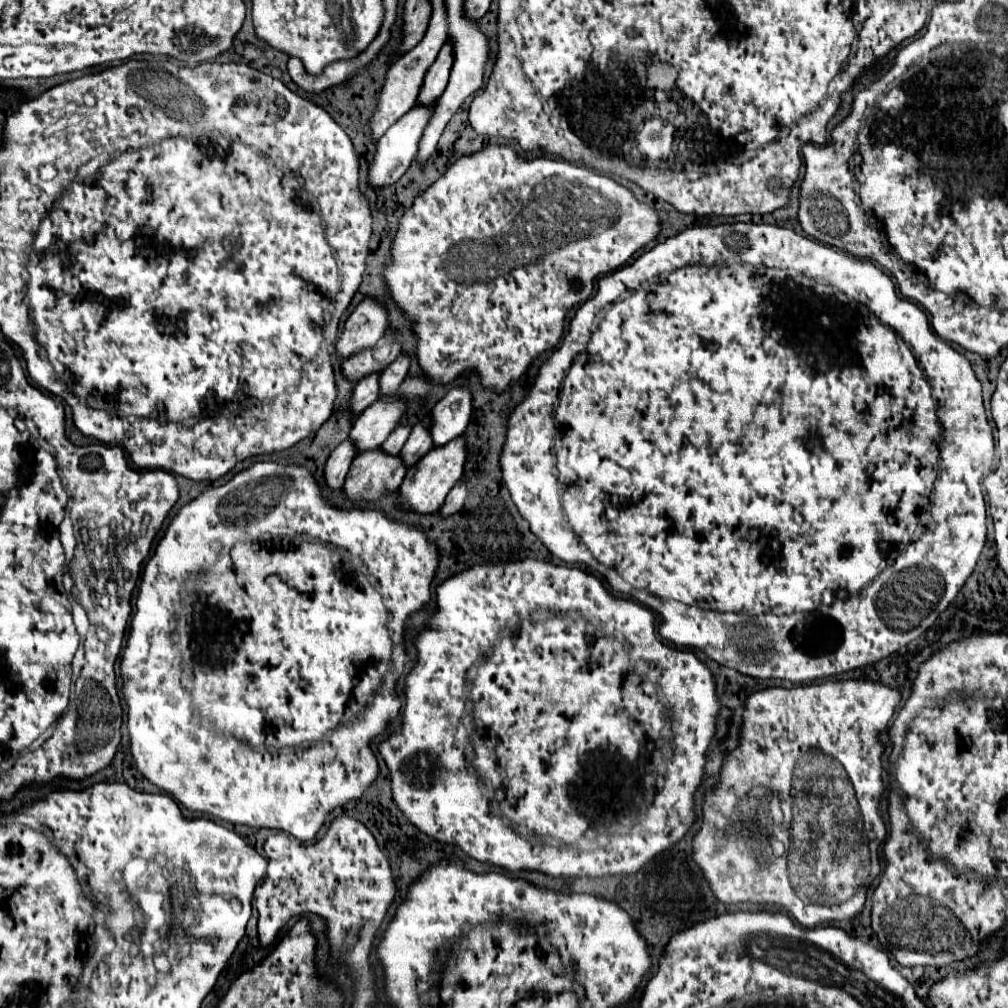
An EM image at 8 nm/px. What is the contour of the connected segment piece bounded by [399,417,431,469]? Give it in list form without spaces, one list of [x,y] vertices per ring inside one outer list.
[[[427,417],[411,429],[411,435],[399,453],[399,459],[403,461],[403,465],[407,469],[413,467],[423,455],[427,455],[431,451],[431,437],[427,435],[427,431],[423,431],[425,421],[427,421]]]

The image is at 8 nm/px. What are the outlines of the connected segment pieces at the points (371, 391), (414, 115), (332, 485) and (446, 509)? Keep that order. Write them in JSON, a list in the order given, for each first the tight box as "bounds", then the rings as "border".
[{"bounds":[349,375,379,419],"border":[[[369,375],[367,379],[363,379],[363,383],[357,383],[349,403],[351,417],[357,419],[371,403],[377,401],[377,395],[379,395],[379,375]]]},{"bounds":[367,107,433,189],"border":[[[413,107],[411,111],[407,111],[407,115],[403,115],[403,119],[399,119],[393,127],[387,129],[383,139],[379,139],[377,153],[369,165],[369,179],[367,179],[373,189],[393,185],[409,169],[409,165],[415,159],[415,147],[419,143],[419,135],[423,133],[427,119],[431,117],[431,111],[433,111],[433,107]]]},{"bounds":[323,439,355,491],"border":[[[345,439],[337,449],[331,451],[331,455],[325,463],[325,471],[323,471],[323,479],[331,491],[337,491],[343,487],[345,475],[351,467],[353,459],[355,459],[355,449],[351,447],[349,439]]]},{"bounds":[439,481,467,519],"border":[[[459,481],[459,483],[451,489],[451,493],[447,495],[445,503],[441,505],[441,509],[439,509],[439,517],[441,517],[441,519],[447,519],[449,515],[457,513],[457,511],[463,507],[465,495],[467,495],[467,485],[465,485],[463,481]]]}]

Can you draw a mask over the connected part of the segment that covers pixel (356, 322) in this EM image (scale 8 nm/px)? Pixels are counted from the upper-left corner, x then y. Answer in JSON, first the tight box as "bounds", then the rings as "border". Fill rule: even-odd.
{"bounds":[335,299,387,359],"border":[[[373,299],[361,301],[345,321],[345,329],[335,345],[341,359],[375,347],[387,327],[387,311]]]}

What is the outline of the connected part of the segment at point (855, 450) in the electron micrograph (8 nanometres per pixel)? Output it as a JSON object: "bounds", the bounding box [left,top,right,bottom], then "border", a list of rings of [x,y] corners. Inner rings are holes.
{"bounds":[501,223,995,684],"border":[[[725,223],[725,225],[689,227],[683,233],[669,237],[663,243],[655,245],[651,251],[643,253],[631,265],[621,267],[615,273],[609,273],[599,281],[597,295],[593,299],[585,301],[581,305],[581,309],[575,313],[571,327],[569,327],[569,333],[563,337],[563,345],[541,365],[541,371],[539,371],[533,387],[529,389],[525,401],[521,405],[517,405],[515,411],[511,413],[505,447],[501,453],[501,471],[503,471],[503,481],[509,489],[511,499],[515,501],[521,517],[529,523],[531,531],[543,541],[543,545],[565,563],[571,563],[571,561],[585,563],[589,569],[601,573],[609,581],[611,589],[617,589],[619,593],[653,609],[661,617],[659,633],[663,639],[671,641],[677,647],[703,649],[717,663],[733,667],[739,673],[749,675],[749,677],[782,679],[793,684],[804,684],[813,682],[815,679],[823,679],[823,677],[833,677],[833,675],[857,669],[857,667],[873,665],[873,663],[897,653],[901,647],[905,647],[907,643],[917,639],[921,633],[925,633],[935,623],[935,619],[949,607],[949,603],[957,597],[957,593],[961,591],[961,587],[965,585],[965,581],[973,573],[975,563],[977,563],[981,549],[985,545],[987,503],[985,503],[985,495],[981,489],[981,481],[991,471],[993,455],[995,455],[993,429],[987,421],[983,397],[981,397],[981,383],[975,377],[971,363],[931,329],[929,319],[923,310],[915,307],[913,303],[909,303],[907,299],[897,297],[897,293],[893,289],[893,281],[889,279],[887,273],[883,273],[881,267],[877,267],[869,259],[853,257],[845,251],[833,249],[829,245],[813,241],[813,239],[799,235],[799,233],[785,229],[785,227],[765,225],[765,223],[759,223],[759,225],[757,223]],[[885,569],[889,569],[889,575],[883,575]]]}

